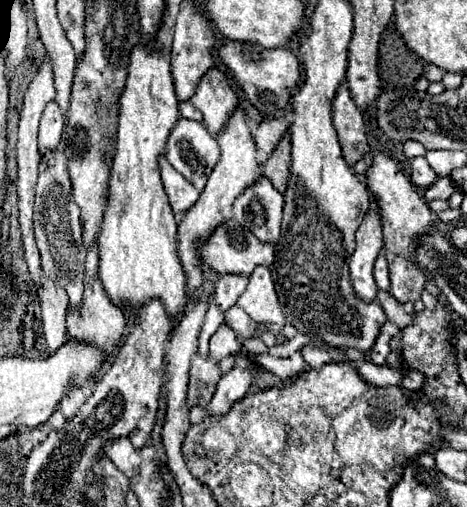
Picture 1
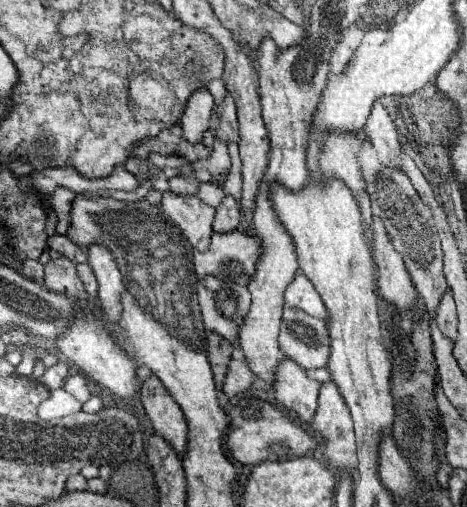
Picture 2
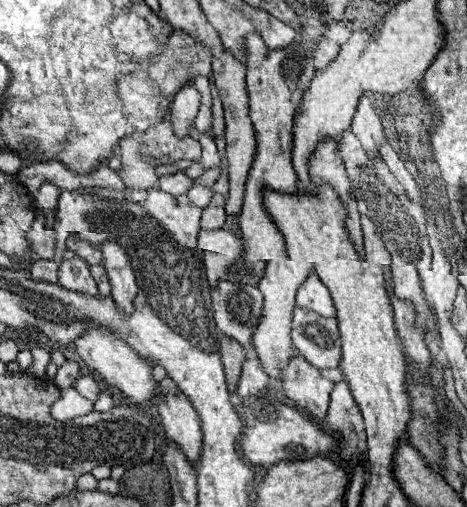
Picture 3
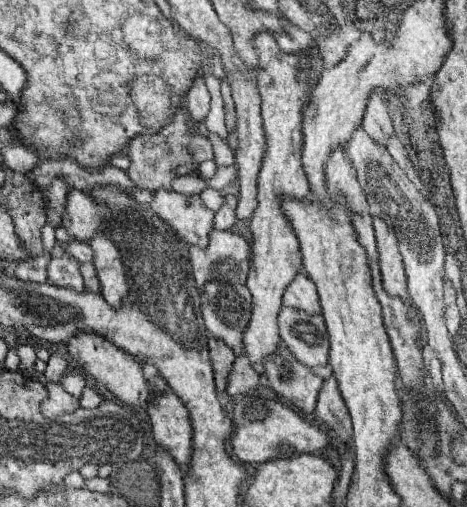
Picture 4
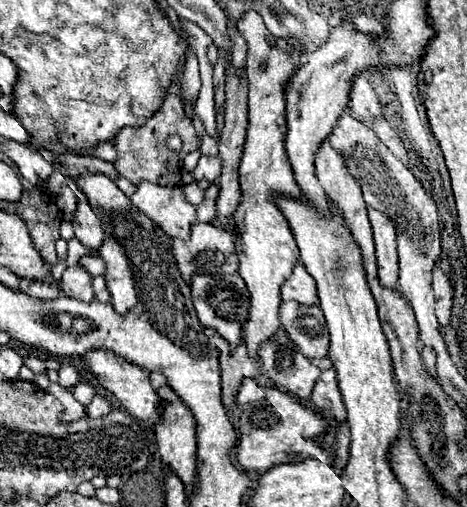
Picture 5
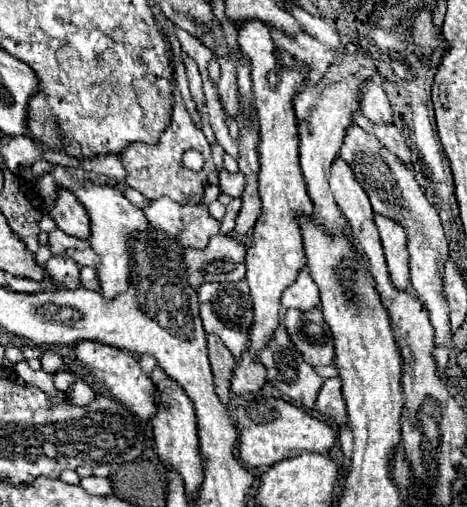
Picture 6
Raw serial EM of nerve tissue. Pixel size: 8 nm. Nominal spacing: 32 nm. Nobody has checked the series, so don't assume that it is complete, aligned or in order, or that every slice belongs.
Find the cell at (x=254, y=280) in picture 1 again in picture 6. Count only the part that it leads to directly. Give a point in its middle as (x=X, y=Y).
(x=189, y=224)

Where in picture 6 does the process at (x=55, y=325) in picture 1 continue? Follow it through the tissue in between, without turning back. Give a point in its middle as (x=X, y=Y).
(x=375, y=104)

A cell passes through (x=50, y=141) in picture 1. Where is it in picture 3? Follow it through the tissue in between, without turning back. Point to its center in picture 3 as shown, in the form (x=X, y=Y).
(x=461, y=317)

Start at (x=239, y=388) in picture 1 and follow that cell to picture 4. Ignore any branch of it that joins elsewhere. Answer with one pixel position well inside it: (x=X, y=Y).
(x=198, y=99)

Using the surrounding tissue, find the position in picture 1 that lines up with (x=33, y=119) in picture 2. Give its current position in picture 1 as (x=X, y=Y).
(x=384, y=442)

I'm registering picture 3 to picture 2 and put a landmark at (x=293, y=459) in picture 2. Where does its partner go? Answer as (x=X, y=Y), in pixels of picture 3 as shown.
(x=305, y=460)

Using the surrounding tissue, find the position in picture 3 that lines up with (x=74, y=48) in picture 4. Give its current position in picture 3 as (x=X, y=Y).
(x=62, y=47)

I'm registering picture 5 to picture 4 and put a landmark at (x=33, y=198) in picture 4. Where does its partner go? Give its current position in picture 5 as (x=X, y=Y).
(x=49, y=211)

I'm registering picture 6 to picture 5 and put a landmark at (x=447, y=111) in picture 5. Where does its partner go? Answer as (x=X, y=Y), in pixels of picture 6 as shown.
(x=459, y=121)

